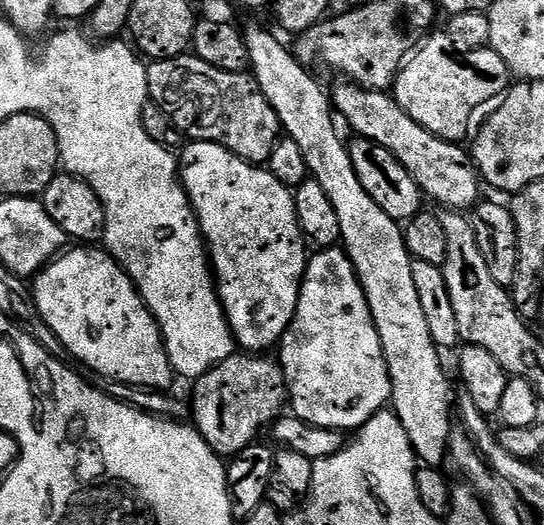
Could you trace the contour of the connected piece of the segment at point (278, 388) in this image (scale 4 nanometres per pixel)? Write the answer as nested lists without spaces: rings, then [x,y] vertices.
[[[235,354],[229,356],[228,359],[220,361],[214,368],[210,369],[203,376],[197,377],[193,381],[194,384],[194,406],[192,408],[192,424],[198,430],[198,433],[208,442],[208,446],[213,452],[217,453],[223,458],[229,458],[235,456],[240,450],[246,449],[252,443],[255,443],[259,439],[258,436],[262,432],[262,427],[273,425],[274,421],[279,416],[283,415],[284,409],[288,404],[288,393],[286,391],[286,379],[282,377],[282,365],[278,363],[277,359],[270,358],[265,360],[267,357],[262,354]]]

